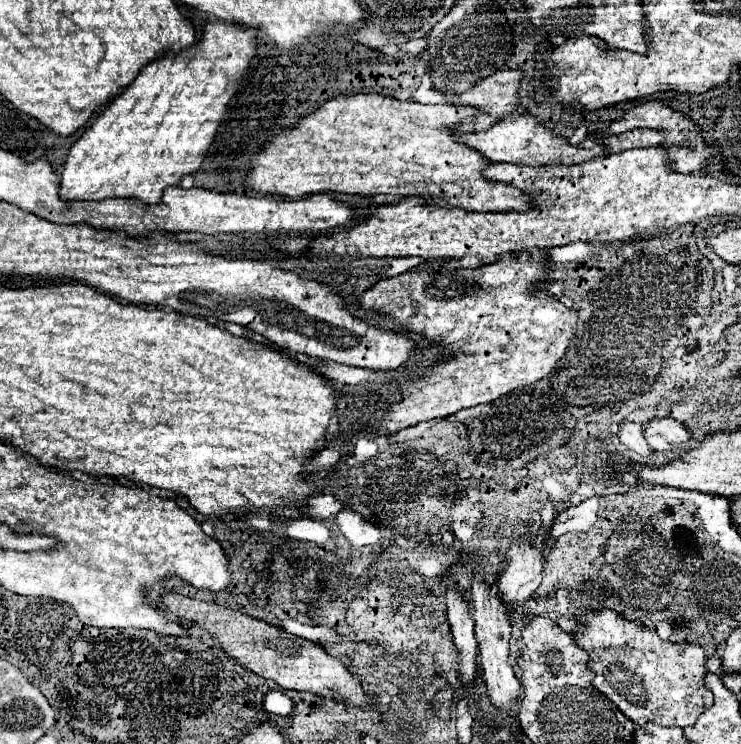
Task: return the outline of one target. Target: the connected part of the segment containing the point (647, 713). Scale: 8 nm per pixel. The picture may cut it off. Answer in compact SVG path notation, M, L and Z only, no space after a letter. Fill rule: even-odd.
M598 610L598 612L582 612L582 620L576 628L576 644L584 648L590 656L590 670L594 676L594 688L606 694L632 722L638 726L646 724L660 724L660 726L692 726L696 724L698 716L712 706L712 692L706 688L706 650L698 644L678 644L668 642L658 636L652 628L642 628L636 622L622 620L620 614L612 610Z

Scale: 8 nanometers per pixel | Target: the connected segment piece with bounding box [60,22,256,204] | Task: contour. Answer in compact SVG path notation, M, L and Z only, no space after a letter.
M208 22L198 44L180 54L168 54L150 62L148 68L144 68L144 72L140 72L140 76L112 100L112 104L70 148L60 176L62 202L72 204L74 200L130 198L142 204L160 204L164 188L180 186L184 176L194 174L200 168L218 124L224 118L226 106L236 92L238 80L248 68L254 52L256 42L246 28L228 22Z

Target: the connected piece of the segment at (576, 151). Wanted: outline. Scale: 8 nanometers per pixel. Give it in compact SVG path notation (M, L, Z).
M530 114L506 116L504 120L496 122L486 132L472 132L472 134L456 136L456 138L460 142L468 144L470 148L482 152L484 158L490 162L510 162L510 164L526 164L526 166L542 166L542 164L556 164L556 162L576 164L576 162L584 162L584 160L592 160L596 156L602 156L602 152L608 152L600 144L590 150L572 146L564 136L556 134L550 126L540 124L538 118L534 118Z

